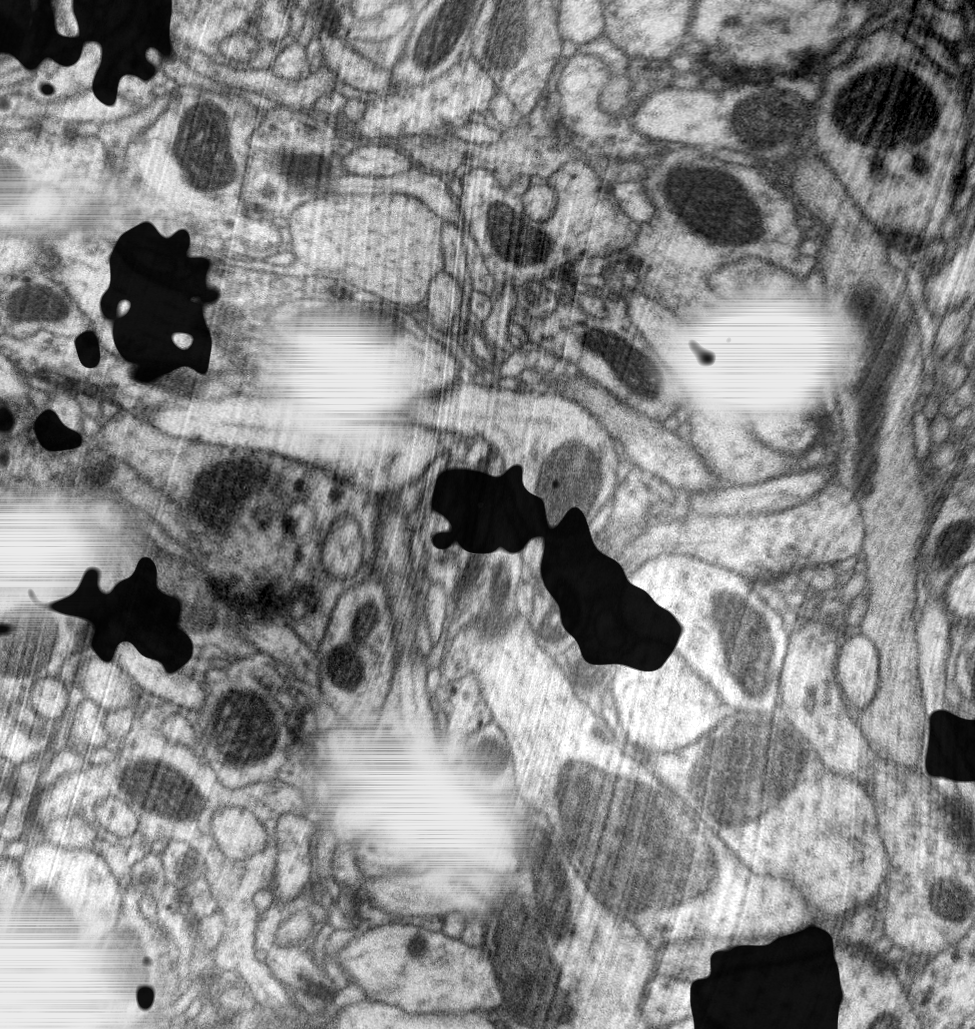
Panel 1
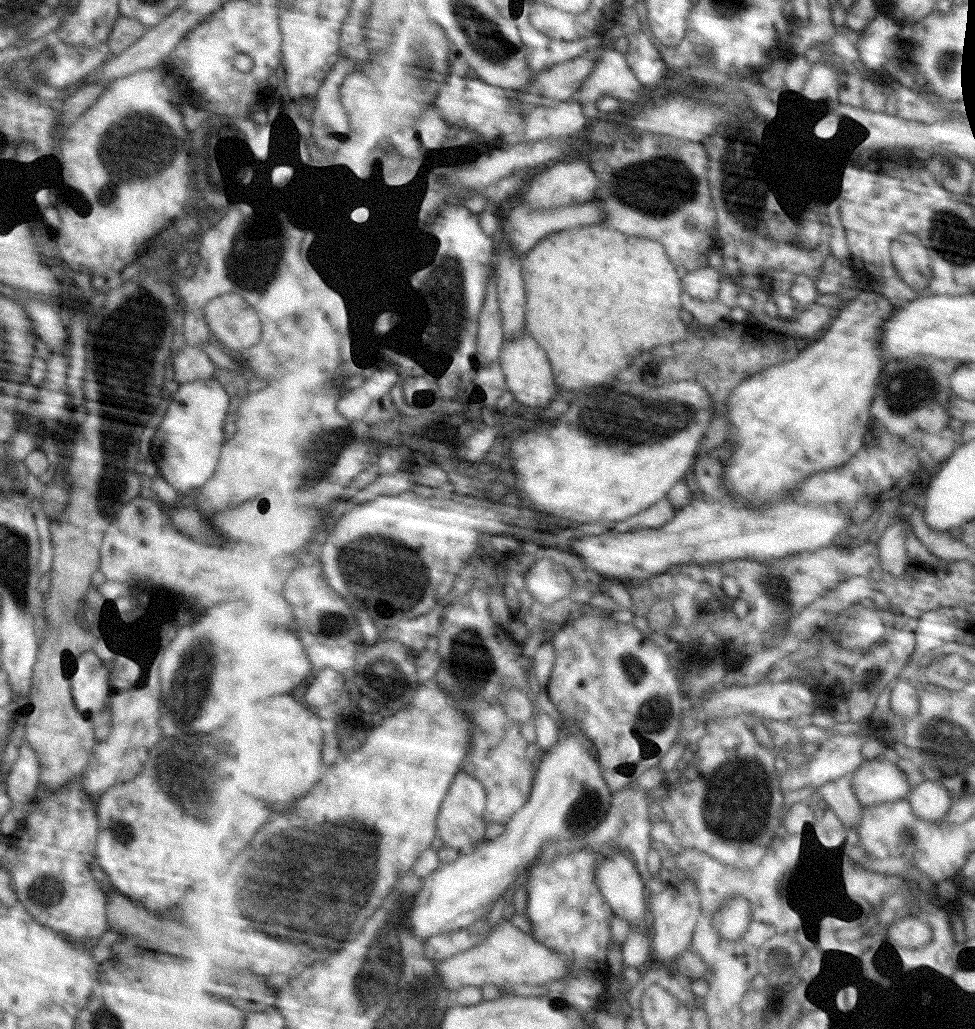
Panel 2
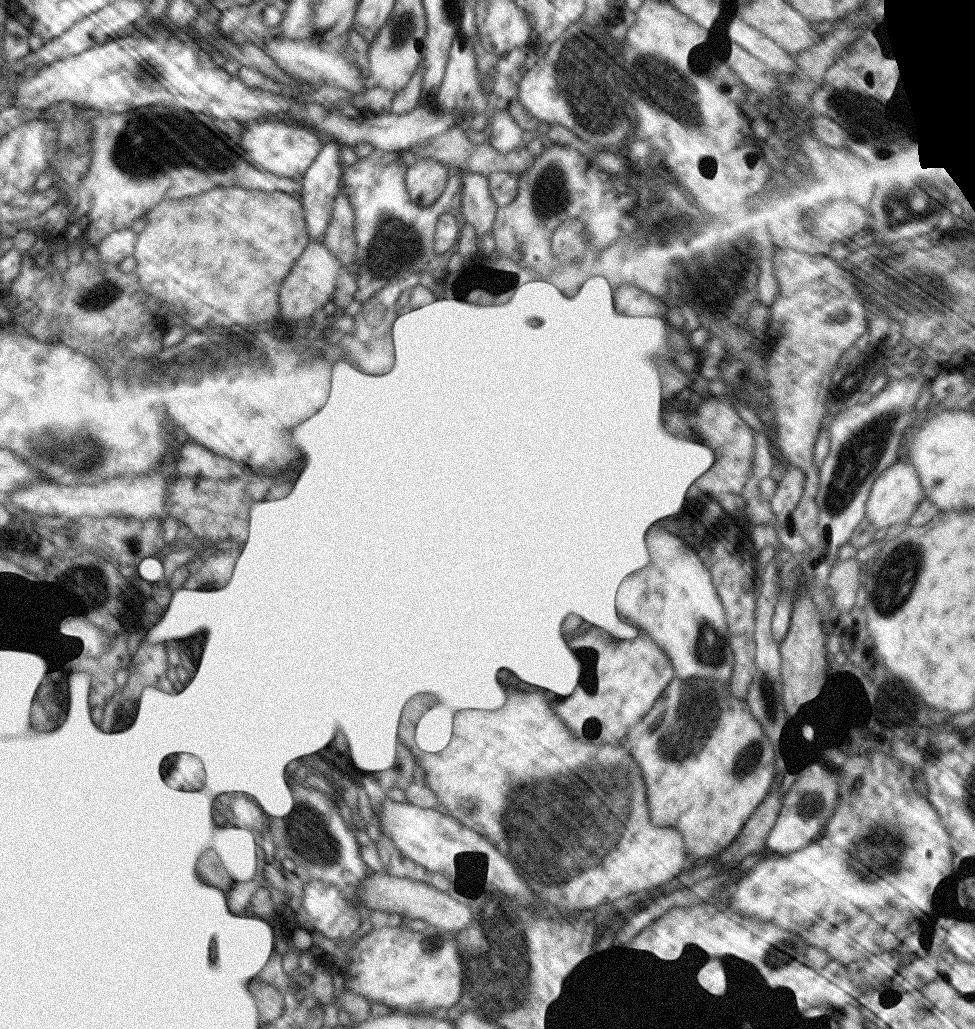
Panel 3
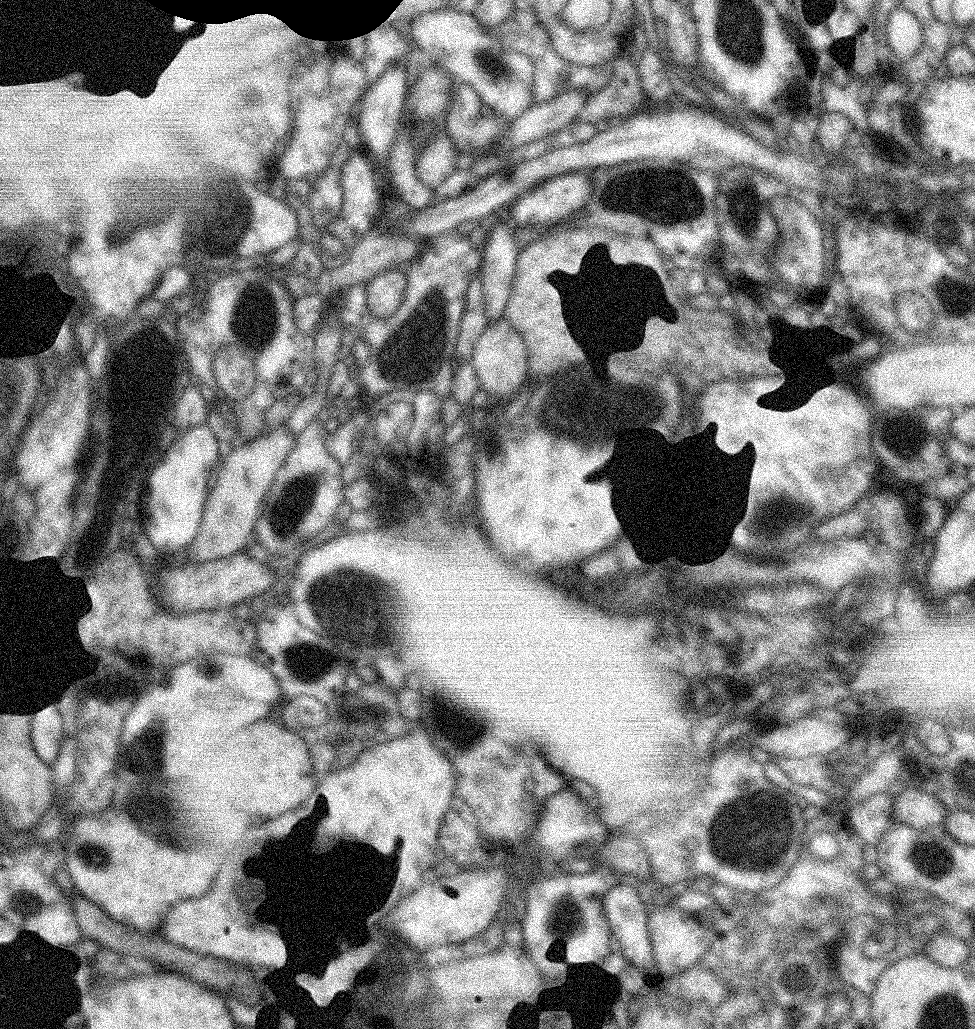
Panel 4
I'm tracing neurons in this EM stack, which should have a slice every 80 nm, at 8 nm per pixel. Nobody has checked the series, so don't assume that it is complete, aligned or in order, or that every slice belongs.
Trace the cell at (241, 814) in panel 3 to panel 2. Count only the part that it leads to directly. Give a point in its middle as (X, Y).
(618, 879)

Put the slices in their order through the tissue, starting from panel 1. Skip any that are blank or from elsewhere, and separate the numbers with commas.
1, 2, 4, 3

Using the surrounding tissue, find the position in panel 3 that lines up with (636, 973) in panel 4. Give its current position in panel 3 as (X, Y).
(258, 889)

